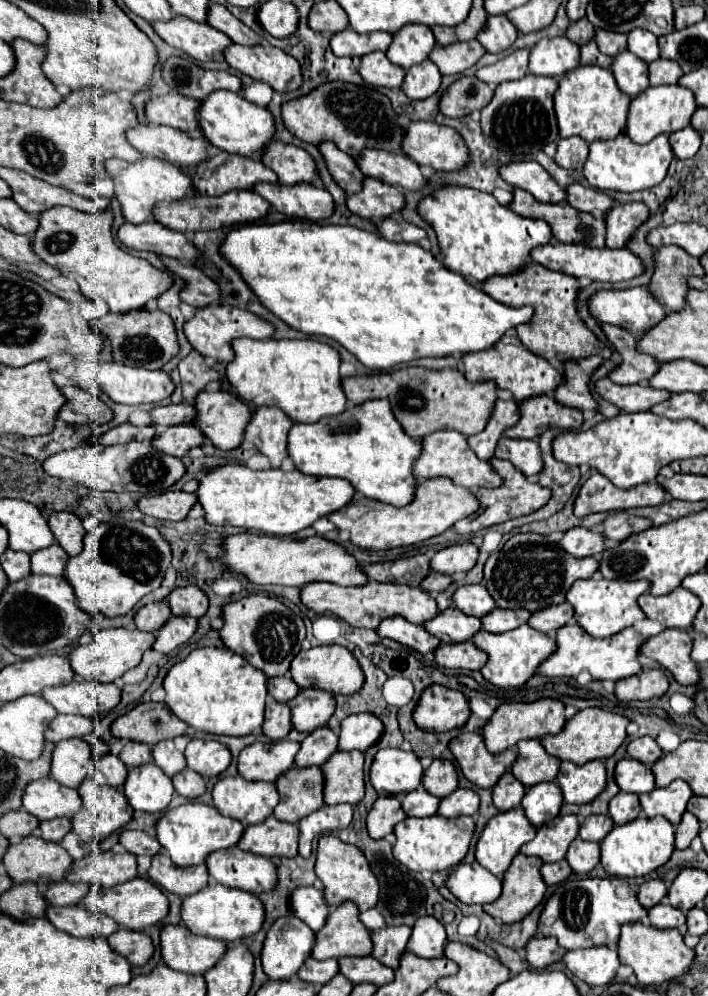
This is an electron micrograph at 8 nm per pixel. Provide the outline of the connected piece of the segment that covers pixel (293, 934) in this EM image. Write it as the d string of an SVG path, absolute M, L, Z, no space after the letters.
M296 916L278 918L268 930L262 948L262 968L270 980L290 980L312 956L314 932Z

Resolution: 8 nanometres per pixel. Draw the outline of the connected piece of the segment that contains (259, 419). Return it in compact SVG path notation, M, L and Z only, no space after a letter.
M256 406L246 430L244 440L252 442L260 452L270 458L272 468L278 468L286 456L286 436L292 420L274 406Z

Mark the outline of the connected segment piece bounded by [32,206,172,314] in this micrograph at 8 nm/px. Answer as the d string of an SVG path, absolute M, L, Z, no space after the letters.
M54 206L38 216L38 230L32 236L34 254L46 264L60 270L62 276L72 278L80 292L88 300L104 300L110 312L128 312L144 308L148 300L158 298L172 284L170 276L146 260L124 252L110 232L112 214L108 210L100 214L78 212L68 206Z

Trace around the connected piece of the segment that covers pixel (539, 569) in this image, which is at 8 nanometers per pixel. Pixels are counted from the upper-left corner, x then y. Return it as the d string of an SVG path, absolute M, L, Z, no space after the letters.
M514 534L500 550L492 552L484 564L484 582L498 608L542 610L564 602L566 590L578 578L590 578L598 570L594 558L574 558L542 534Z

